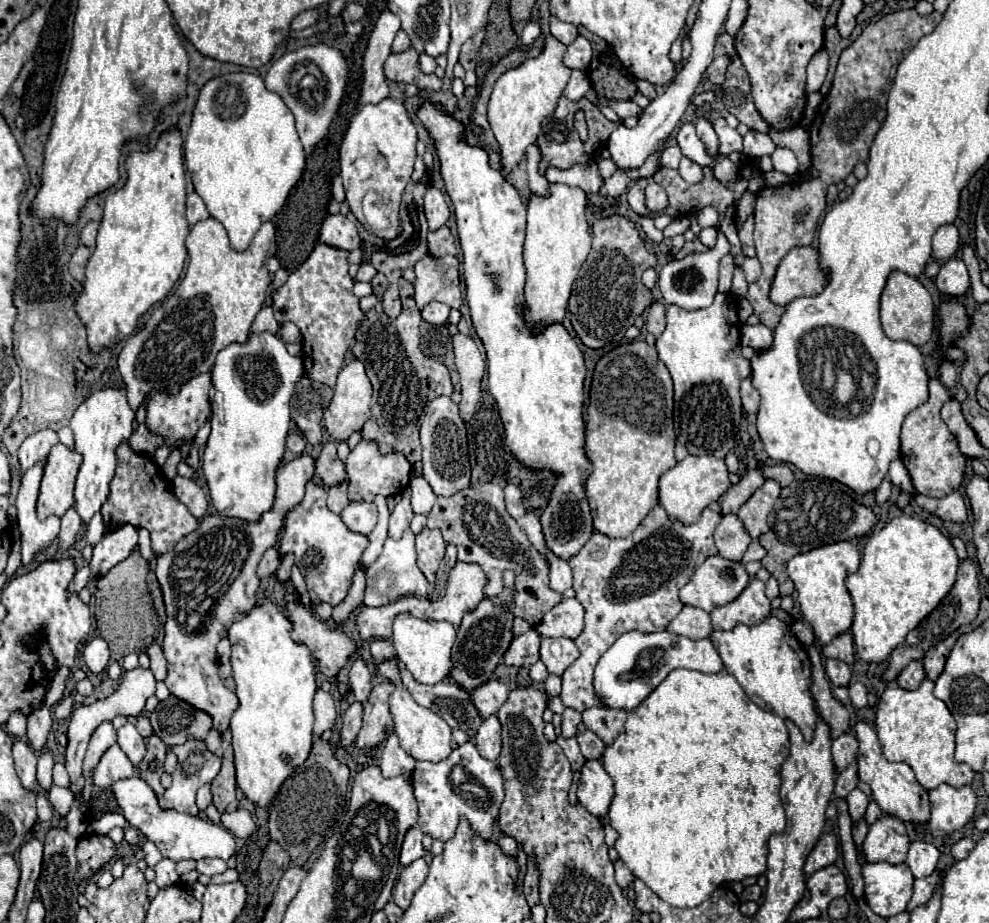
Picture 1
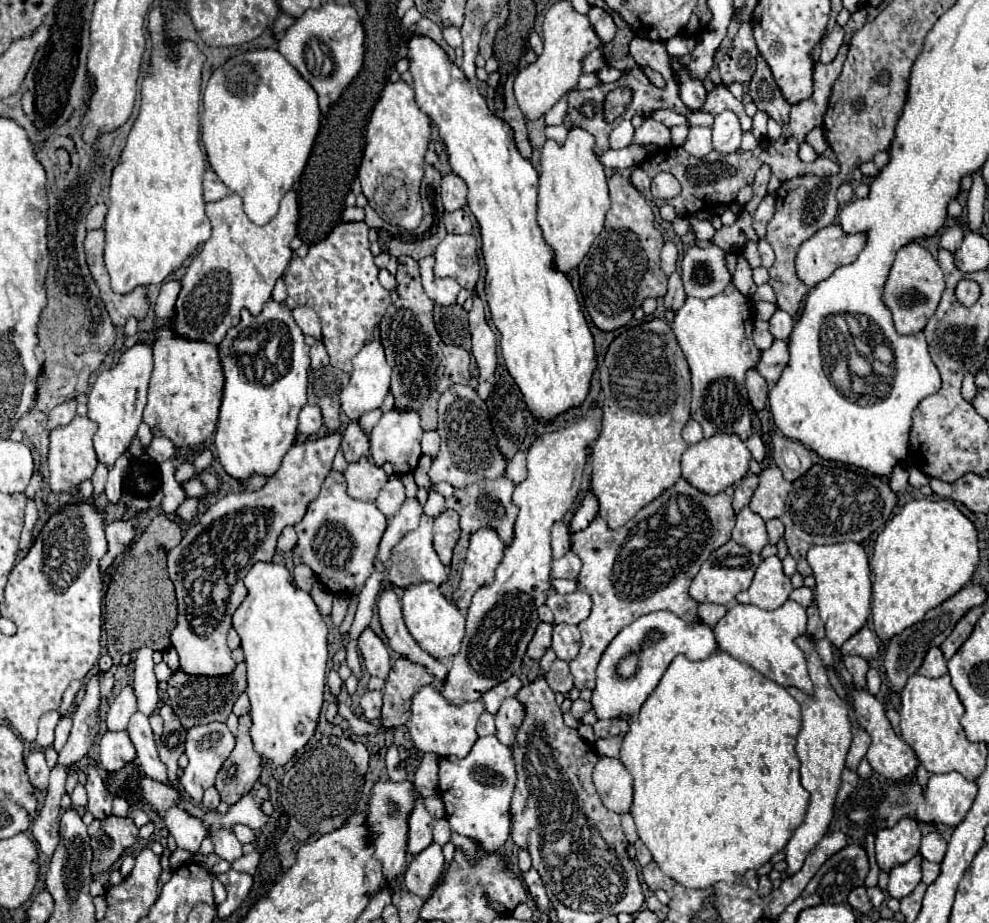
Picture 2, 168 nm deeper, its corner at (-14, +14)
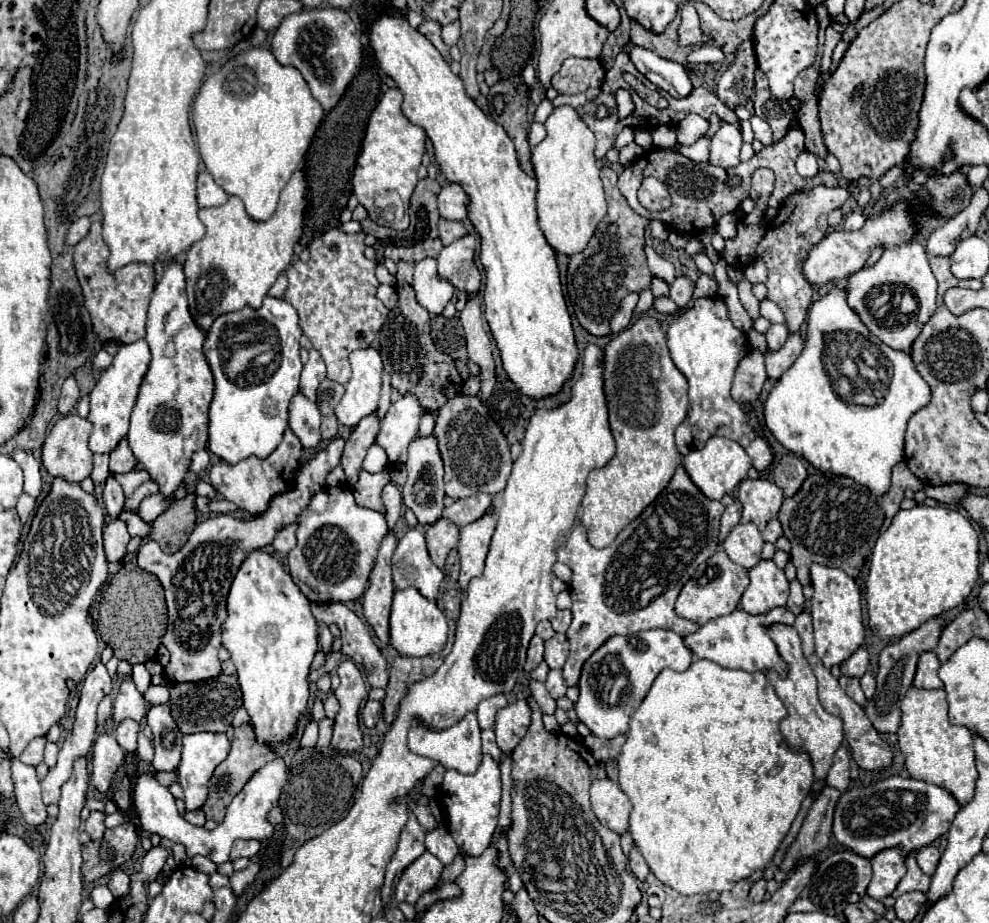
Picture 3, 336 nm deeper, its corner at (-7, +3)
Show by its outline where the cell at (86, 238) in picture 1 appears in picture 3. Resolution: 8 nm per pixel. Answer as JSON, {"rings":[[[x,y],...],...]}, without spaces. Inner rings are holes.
{"rings":[[[80,217],[78,221],[74,221],[68,231],[68,245],[76,245],[78,241],[82,241],[88,235],[90,225],[92,225],[90,217]]]}

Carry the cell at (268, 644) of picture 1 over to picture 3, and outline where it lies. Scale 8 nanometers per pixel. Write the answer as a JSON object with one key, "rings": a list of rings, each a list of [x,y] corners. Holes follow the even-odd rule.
{"rings":[[[252,551],[248,561],[244,561],[244,565],[238,569],[234,581],[232,581],[232,589],[228,593],[228,619],[224,621],[222,625],[222,645],[230,651],[232,655],[232,663],[236,665],[236,675],[238,675],[238,681],[240,681],[240,689],[242,689],[242,701],[244,701],[244,709],[248,711],[250,715],[250,723],[254,727],[254,735],[256,735],[256,741],[258,743],[264,743],[264,745],[272,745],[274,741],[280,741],[280,743],[286,743],[292,739],[292,735],[296,733],[296,727],[298,727],[298,719],[302,713],[306,713],[306,707],[308,707],[308,699],[310,699],[310,681],[308,681],[308,675],[310,675],[310,665],[312,665],[312,659],[318,651],[318,625],[316,625],[316,619],[312,617],[310,613],[310,601],[308,597],[298,589],[298,585],[292,581],[292,577],[284,571],[284,567],[268,553],[264,551]]]}

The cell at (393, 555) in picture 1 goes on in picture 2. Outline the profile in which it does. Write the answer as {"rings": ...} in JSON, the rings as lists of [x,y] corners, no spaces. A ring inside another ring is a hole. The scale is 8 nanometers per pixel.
{"rings":[[[421,516],[419,528],[405,534],[403,540],[393,548],[389,580],[397,588],[407,588],[411,584],[433,582],[441,584],[447,580],[447,566],[441,564],[433,550],[433,518]]]}

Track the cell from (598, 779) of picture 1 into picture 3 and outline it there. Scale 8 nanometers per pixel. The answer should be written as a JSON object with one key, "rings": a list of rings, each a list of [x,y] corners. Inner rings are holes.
{"rings":[[[608,777],[594,779],[590,787],[590,799],[592,811],[602,825],[620,835],[628,831],[628,815],[632,811],[632,803],[618,783]]]}

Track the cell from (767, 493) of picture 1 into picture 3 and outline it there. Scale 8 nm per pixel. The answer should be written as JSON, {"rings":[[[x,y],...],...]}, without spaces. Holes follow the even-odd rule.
{"rings":[[[742,479],[738,499],[744,507],[742,523],[752,521],[760,531],[764,531],[766,523],[778,517],[784,493],[776,483],[768,479]]]}

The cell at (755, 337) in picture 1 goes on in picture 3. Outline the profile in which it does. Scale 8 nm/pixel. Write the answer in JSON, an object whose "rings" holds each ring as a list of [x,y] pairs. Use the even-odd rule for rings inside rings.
{"rings":[[[770,325],[770,329],[766,331],[766,341],[768,341],[768,349],[770,351],[776,351],[784,345],[788,337],[788,329],[786,325]]]}

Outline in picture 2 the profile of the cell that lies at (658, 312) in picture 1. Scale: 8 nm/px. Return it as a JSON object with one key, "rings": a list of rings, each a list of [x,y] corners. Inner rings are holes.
{"rings":[[[673,272],[673,274],[669,276],[669,290],[667,290],[667,296],[663,298],[663,300],[665,300],[665,308],[677,312],[677,310],[683,306],[685,298],[687,298],[687,294],[685,294],[685,290],[683,290],[681,274],[679,274],[679,272]]]}

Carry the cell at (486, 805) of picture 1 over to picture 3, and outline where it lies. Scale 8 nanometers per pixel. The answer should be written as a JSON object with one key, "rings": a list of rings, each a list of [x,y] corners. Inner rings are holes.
{"rings":[[[490,755],[482,757],[478,771],[472,775],[462,775],[452,769],[446,771],[444,781],[440,785],[440,799],[446,813],[446,825],[448,825],[448,833],[452,835],[460,851],[466,851],[466,855],[478,857],[492,845],[498,827],[500,793],[502,793],[500,761],[492,759]]]}

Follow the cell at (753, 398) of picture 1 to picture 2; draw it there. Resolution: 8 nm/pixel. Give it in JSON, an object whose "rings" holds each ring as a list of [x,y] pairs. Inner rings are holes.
{"rings":[[[775,340],[769,350],[761,354],[759,360],[759,372],[767,382],[777,382],[781,370],[787,366],[787,340]]]}

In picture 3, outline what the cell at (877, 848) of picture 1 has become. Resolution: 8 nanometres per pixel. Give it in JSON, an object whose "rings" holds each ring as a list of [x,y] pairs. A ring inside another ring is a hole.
{"rings":[[[900,847],[882,849],[872,859],[872,881],[868,885],[868,895],[874,899],[884,899],[892,895],[900,879],[906,875],[906,857],[902,855]]]}

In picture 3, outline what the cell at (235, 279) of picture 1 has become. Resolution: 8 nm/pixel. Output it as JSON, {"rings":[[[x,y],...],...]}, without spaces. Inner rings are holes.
{"rings":[[[298,169],[280,193],[276,213],[268,221],[252,221],[238,197],[230,197],[224,205],[200,209],[200,221],[206,225],[202,241],[194,243],[184,263],[190,315],[194,323],[208,333],[216,317],[240,311],[246,305],[260,309],[268,289],[278,275],[290,265],[294,245],[302,235],[302,217],[306,205],[306,181]]]}

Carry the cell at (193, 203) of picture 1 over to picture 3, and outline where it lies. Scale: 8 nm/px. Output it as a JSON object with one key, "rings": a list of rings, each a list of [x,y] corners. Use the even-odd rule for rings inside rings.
{"rings":[[[202,171],[198,175],[198,205],[200,207],[218,207],[228,201],[228,195],[214,183],[214,179]]]}

